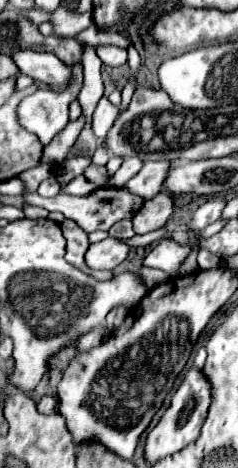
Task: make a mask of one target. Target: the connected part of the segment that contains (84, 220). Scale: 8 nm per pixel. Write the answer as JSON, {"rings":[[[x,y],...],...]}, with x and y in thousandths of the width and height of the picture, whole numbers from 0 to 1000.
{"rings":[[[466,400],[466,404],[408,404],[408,408],[391,408],[391,412],[357,417],[357,421],[307,421],[307,417],[265,417],[265,412],[248,412],[248,417],[214,421],[214,425],[189,425],[189,421],[172,421],[164,412],[122,412],[122,417],[105,417],[105,438],[181,442],[181,447],[197,447],[197,451],[256,451],[282,468],[315,472],[315,476],[324,476],[340,489],[357,489],[366,498],[408,494],[408,489],[458,494],[458,485],[466,485],[475,476],[492,476],[492,472],[508,472],[508,468],[550,468],[559,455],[592,442],[592,434],[601,434],[592,421],[550,417],[550,412],[525,408],[525,404],[475,404],[475,400]]]}

